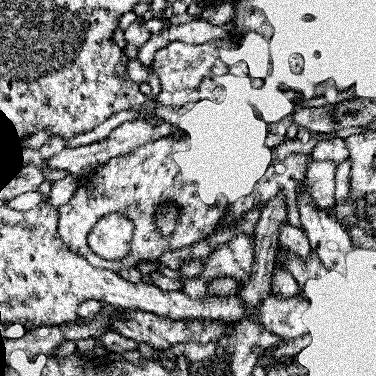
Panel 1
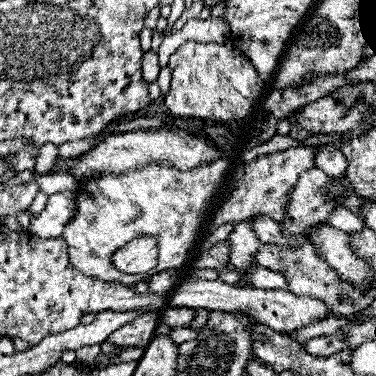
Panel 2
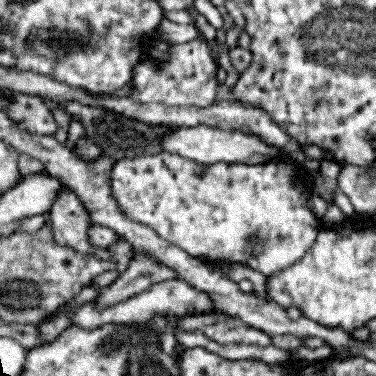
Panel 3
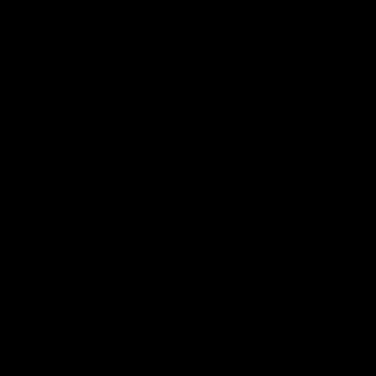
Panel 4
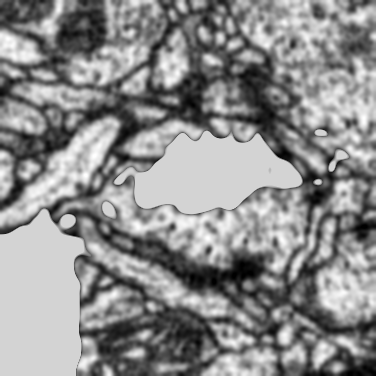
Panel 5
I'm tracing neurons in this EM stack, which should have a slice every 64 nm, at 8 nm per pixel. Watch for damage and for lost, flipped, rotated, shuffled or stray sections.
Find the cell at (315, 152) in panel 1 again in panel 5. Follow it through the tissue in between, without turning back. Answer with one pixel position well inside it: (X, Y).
(28, 167)

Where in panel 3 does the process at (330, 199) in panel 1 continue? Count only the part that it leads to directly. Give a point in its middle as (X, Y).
(69, 222)

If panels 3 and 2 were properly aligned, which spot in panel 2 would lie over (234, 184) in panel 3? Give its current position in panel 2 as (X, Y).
(157, 201)

